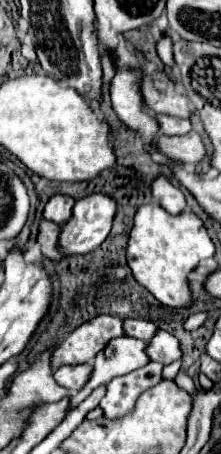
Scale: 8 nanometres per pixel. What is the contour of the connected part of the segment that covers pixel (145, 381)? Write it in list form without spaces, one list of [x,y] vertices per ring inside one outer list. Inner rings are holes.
[[[148,363],[128,375],[116,377],[108,383],[108,391],[100,401],[100,409],[104,411],[106,419],[122,419],[136,407],[136,399],[156,383],[162,381],[162,363]]]

